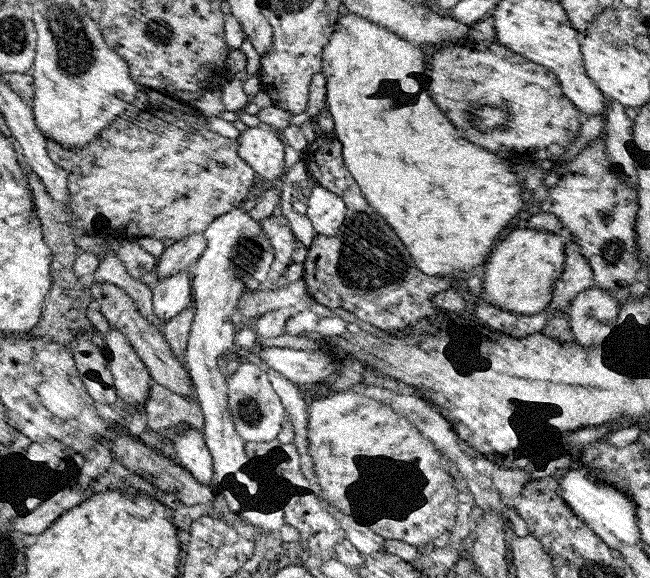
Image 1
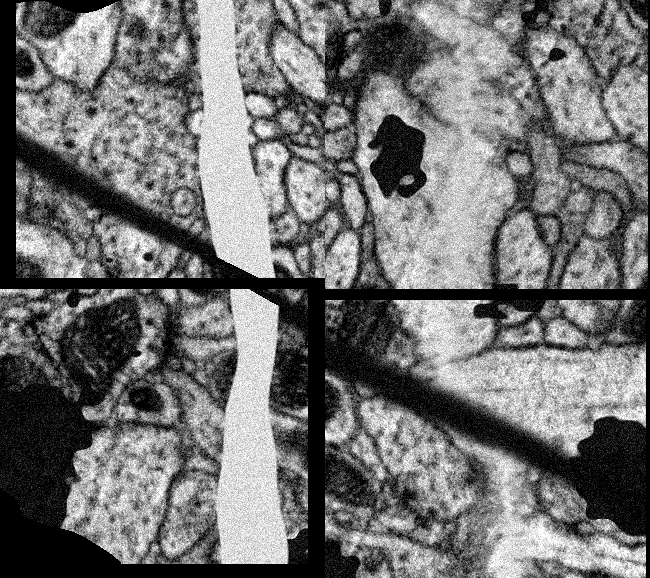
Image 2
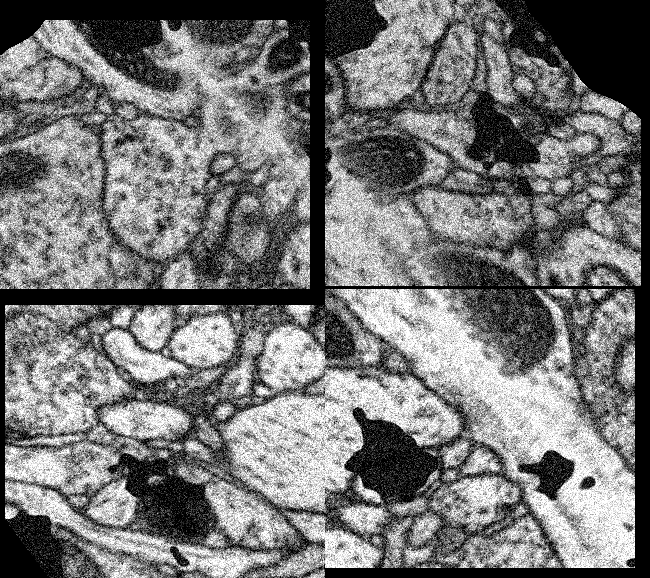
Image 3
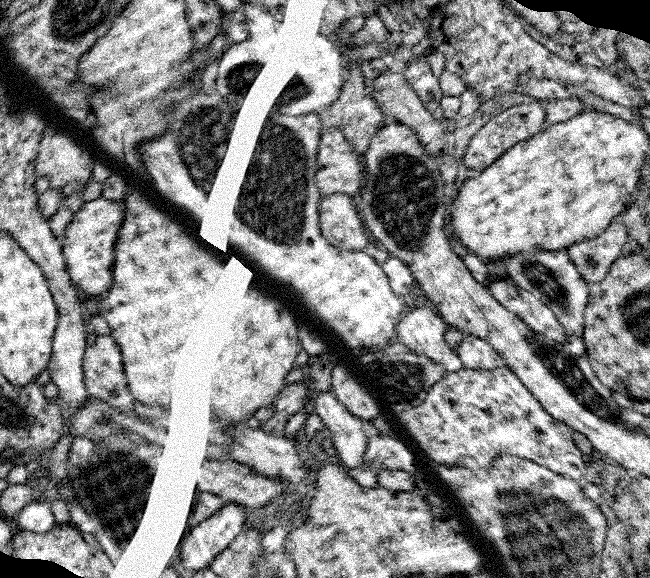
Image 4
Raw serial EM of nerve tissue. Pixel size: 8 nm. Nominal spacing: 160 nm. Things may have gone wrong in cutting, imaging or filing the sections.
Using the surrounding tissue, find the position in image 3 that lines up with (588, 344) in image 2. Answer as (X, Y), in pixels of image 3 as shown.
(502, 476)

